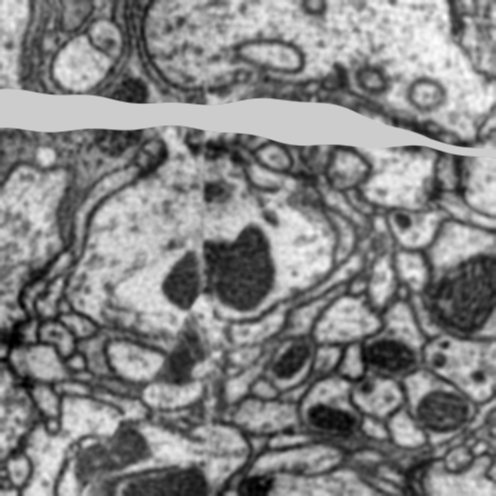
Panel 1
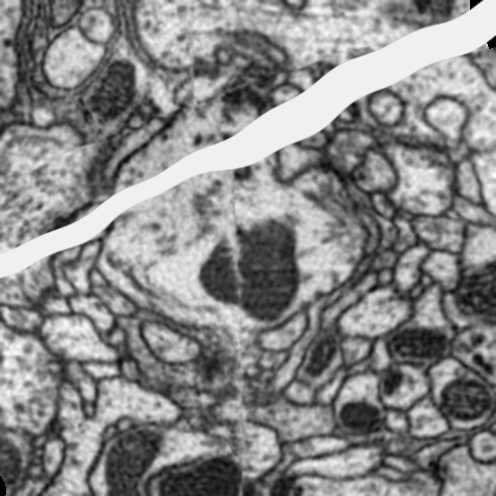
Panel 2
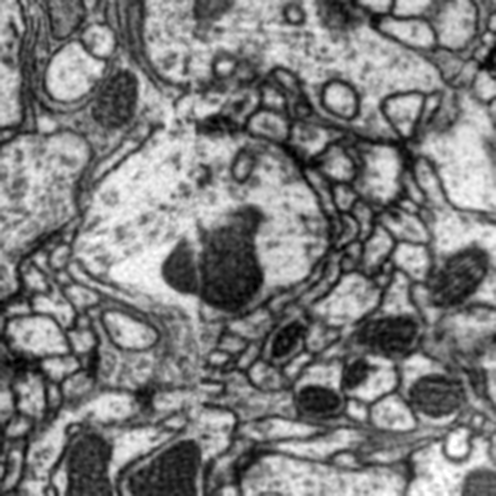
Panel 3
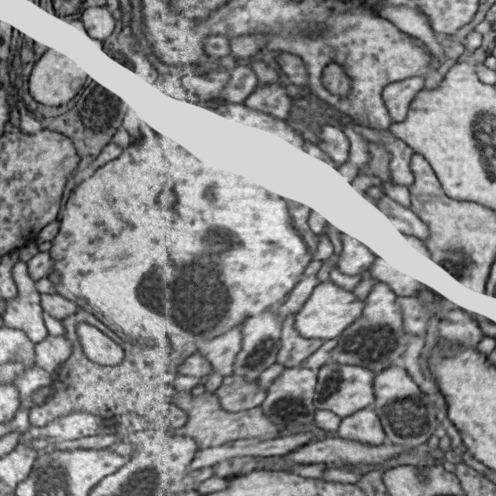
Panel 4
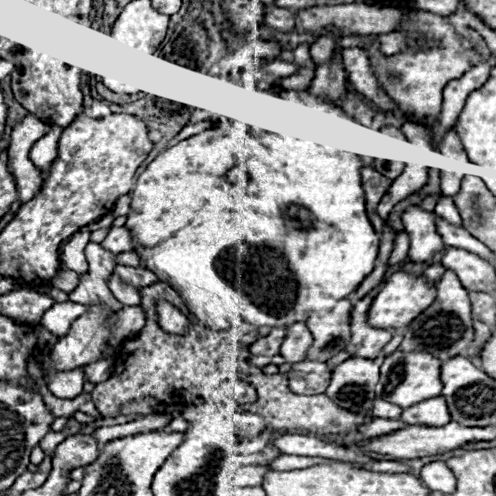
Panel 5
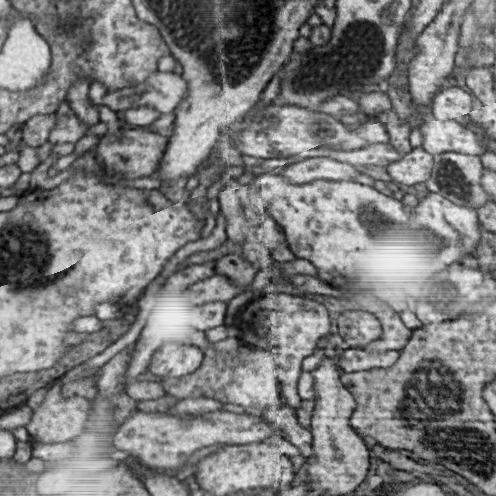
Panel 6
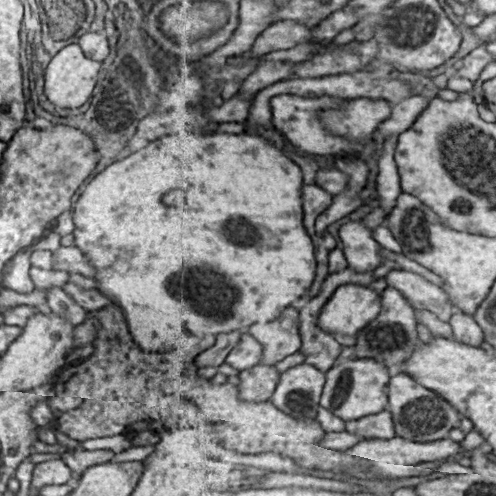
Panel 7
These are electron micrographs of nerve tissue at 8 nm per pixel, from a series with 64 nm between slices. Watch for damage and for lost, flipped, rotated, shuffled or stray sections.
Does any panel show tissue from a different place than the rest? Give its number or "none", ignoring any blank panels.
6

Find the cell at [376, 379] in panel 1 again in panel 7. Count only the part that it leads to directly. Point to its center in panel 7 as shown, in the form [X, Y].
[355, 389]

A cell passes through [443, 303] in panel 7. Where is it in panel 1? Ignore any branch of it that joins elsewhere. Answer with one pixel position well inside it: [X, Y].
[410, 268]

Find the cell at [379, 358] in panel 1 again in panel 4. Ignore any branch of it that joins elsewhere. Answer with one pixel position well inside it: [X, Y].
[377, 339]

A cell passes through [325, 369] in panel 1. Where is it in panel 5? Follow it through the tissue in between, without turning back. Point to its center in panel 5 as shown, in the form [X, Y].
[367, 343]

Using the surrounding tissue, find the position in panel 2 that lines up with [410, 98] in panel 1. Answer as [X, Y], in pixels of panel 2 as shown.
[428, 118]

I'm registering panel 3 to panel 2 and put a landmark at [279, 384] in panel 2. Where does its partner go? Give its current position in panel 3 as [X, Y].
[238, 369]

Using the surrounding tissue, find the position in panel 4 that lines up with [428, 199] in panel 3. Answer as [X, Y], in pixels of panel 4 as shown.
[423, 187]

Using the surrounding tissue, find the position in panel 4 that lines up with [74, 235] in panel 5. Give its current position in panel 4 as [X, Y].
[5, 256]

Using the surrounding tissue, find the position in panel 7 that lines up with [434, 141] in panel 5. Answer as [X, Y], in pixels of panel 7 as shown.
[369, 174]

